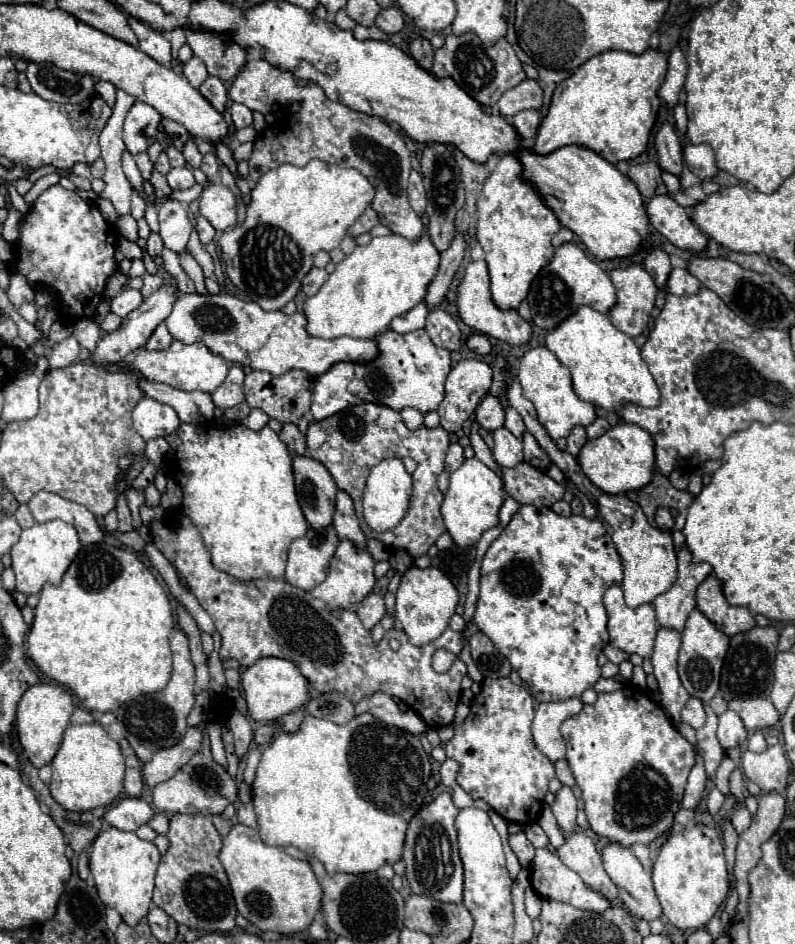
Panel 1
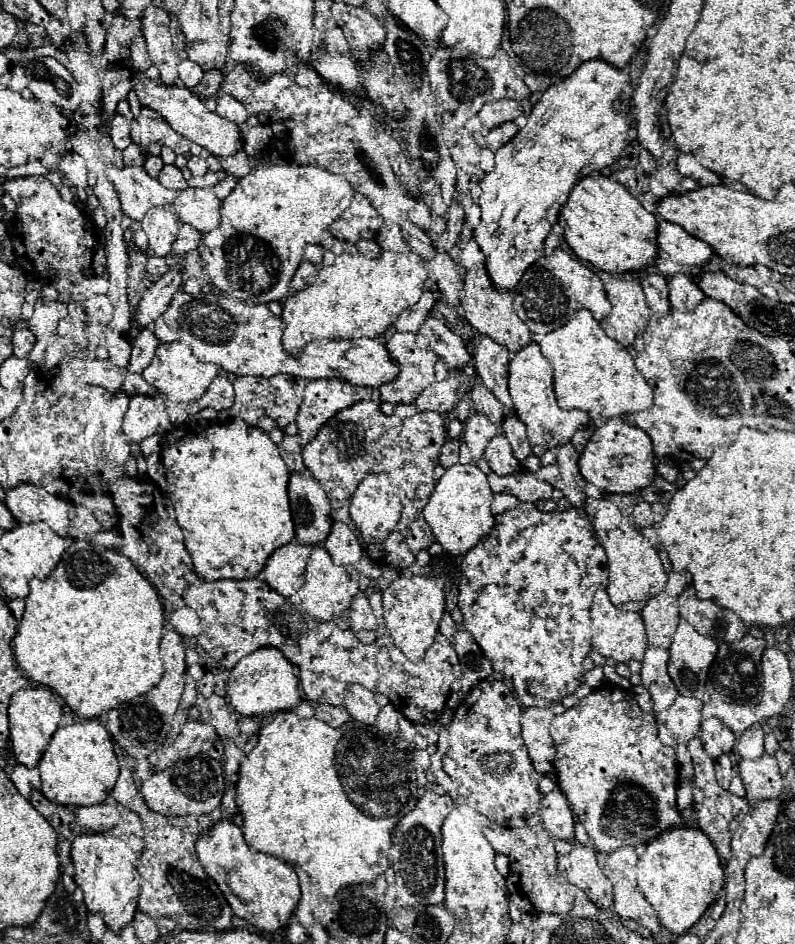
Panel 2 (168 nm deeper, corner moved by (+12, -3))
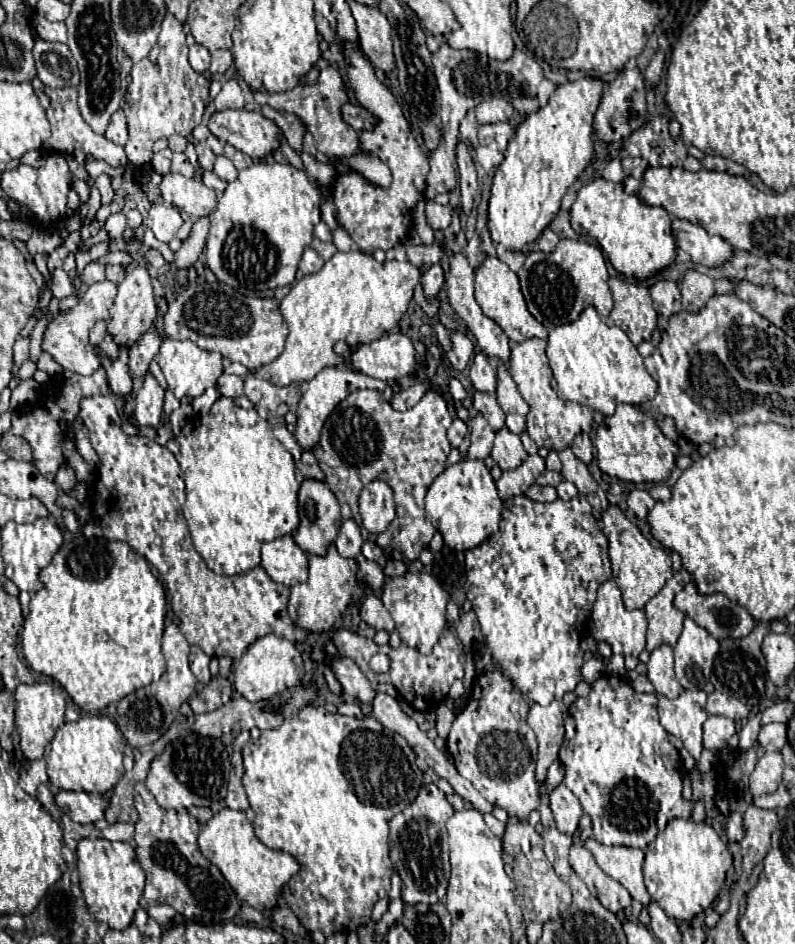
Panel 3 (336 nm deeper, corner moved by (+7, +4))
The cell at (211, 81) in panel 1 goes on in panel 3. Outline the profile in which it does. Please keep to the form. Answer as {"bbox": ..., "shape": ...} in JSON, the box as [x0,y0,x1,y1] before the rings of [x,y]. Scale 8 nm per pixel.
{"bbox":[209,48,233,76],"shape":[[[219,48],[219,50],[215,50],[215,52],[211,54],[211,68],[209,68],[209,72],[211,72],[213,76],[219,76],[219,74],[223,74],[231,64],[233,64],[233,54],[231,54],[231,50]]]}

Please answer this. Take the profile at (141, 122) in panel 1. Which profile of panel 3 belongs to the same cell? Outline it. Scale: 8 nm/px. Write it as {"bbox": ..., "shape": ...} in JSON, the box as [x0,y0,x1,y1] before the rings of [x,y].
{"bbox":[105,110,127,146],"shape":[[[117,110],[109,124],[107,124],[107,130],[105,130],[105,138],[119,144],[119,146],[125,146],[127,142],[127,130],[125,130],[125,116],[121,114],[121,110]]]}

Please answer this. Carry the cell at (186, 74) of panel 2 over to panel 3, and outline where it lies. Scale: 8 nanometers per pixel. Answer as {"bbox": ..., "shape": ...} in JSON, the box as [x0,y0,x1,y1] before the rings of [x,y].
{"bbox":[189,44,211,74],"shape":[[[195,44],[195,46],[191,46],[191,48],[189,48],[189,62],[191,62],[191,66],[193,66],[193,70],[195,70],[195,72],[203,74],[203,72],[207,72],[207,70],[209,70],[211,54],[209,54],[209,50],[207,50],[205,46]]]}

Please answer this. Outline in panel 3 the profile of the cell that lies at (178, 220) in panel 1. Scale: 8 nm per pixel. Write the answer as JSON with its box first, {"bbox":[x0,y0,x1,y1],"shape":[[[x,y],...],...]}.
{"bbox":[149,204,183,242],"shape":[[[163,204],[151,206],[149,218],[151,218],[151,230],[155,238],[161,242],[169,242],[183,224],[183,218],[175,206],[163,206]]]}

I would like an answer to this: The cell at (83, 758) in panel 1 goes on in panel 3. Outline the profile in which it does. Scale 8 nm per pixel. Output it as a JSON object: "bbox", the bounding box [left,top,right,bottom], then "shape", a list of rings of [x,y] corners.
{"bbox":[44,714,125,794],"shape":[[[85,714],[77,722],[63,724],[46,750],[44,759],[50,783],[61,790],[105,794],[123,778],[125,738],[109,716]]]}

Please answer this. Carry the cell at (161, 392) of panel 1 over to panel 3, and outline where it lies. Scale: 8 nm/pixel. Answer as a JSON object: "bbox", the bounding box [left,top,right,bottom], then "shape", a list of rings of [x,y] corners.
{"bbox":[41,280,117,376],"shape":[[[109,280],[89,286],[87,294],[83,296],[83,300],[79,300],[79,304],[75,304],[73,308],[65,310],[65,312],[57,312],[53,316],[53,320],[47,324],[47,330],[43,334],[41,350],[51,354],[51,358],[57,364],[61,364],[65,370],[77,372],[81,376],[91,376],[99,368],[99,358],[89,344],[89,330],[93,328],[93,324],[97,320],[109,318],[109,306],[113,304],[115,294],[117,294],[117,284],[109,282]]]}

